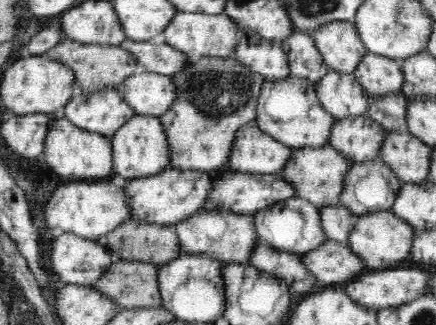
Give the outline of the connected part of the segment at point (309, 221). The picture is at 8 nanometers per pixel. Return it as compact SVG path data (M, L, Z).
M287 198L257 211L253 216L260 240L271 244L275 250L302 255L318 249L327 241L321 225L320 208L306 199Z

